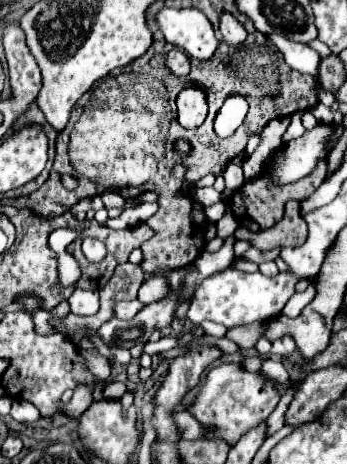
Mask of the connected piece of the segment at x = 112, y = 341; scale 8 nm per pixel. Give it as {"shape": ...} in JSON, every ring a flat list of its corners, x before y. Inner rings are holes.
{"shape":[[173,271,167,281,173,289,173,293,159,301,145,305,131,321,123,319,111,319,103,323,97,329,97,335,107,347,121,347,121,349,131,349,133,345,147,341,149,335,157,329,165,329,171,325,171,319,175,315,175,305,177,305,177,291,181,285,181,279,185,277,185,271]]}

